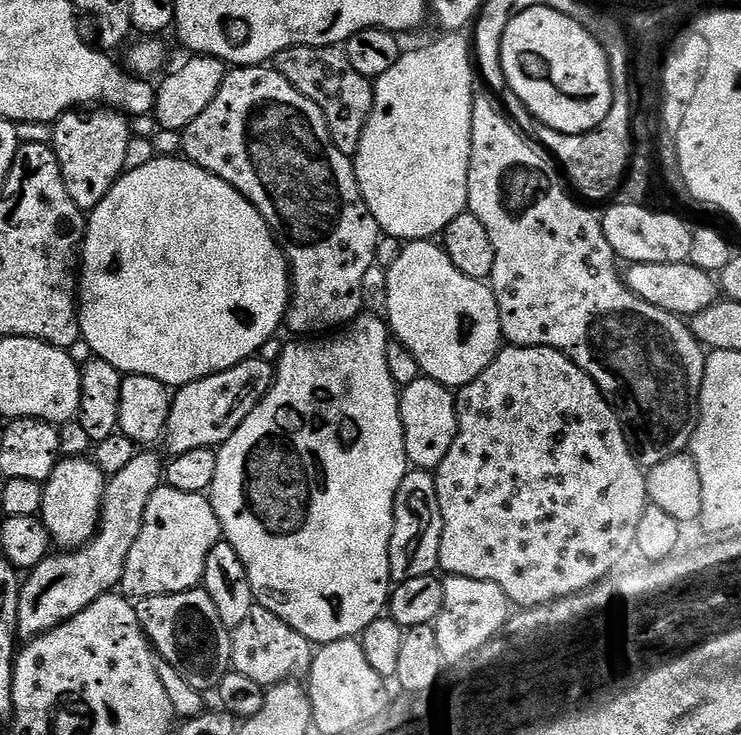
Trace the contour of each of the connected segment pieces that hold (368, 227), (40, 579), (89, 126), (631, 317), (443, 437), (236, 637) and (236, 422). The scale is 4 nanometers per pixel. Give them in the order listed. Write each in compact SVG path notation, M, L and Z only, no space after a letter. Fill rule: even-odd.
M233 67L225 75L222 90L216 95L214 102L210 106L206 106L206 110L202 110L202 114L198 114L198 118L194 118L194 122L190 122L190 126L185 128L182 133L182 139L184 139L183 155L202 170L206 170L210 174L222 178L230 186L234 186L234 190L242 193L257 208L262 214L262 218L272 227L272 231L283 241L284 255L288 257L292 273L292 302L286 317L286 328L297 332L300 335L297 337L312 338L315 337L312 336L315 332L329 331L328 333L331 333L333 330L343 329L365 311L364 279L367 278L368 271L371 270L372 263L376 260L376 251L380 248L382 233L374 214L370 214L370 210L362 198L362 190L358 186L353 161L345 152L338 150L338 146L334 146L334 138L330 134L322 110L318 110L318 106L314 106L314 102L310 102L310 98L306 98L306 94L299 92L281 72L276 71L275 67Z
M156 450L137 451L134 462L129 462L126 470L122 470L122 474L114 474L107 481L100 527L97 528L96 535L83 548L49 554L37 568L31 569L27 573L18 602L16 630L21 637L41 636L43 632L48 632L62 622L74 618L74 614L86 610L86 606L90 606L90 602L109 595L119 585L126 566L126 558L130 558L130 550L134 546L134 542L138 542L138 530L142 530L142 518L146 518L146 506L150 502L150 494L154 494L154 490L162 487L162 460L160 464L159 454L152 451Z
M107 106L73 110L55 121L51 146L62 166L66 191L70 193L70 198L74 198L81 212L91 213L124 175L134 135L133 129L128 129L128 123L130 120L127 115Z
M484 94L477 95L472 107L472 158L470 182L468 183L468 211L478 218L478 222L482 222L482 226L486 226L490 240L494 242L494 270L490 277L490 287L498 302L503 339L512 346L553 348L569 356L600 387L604 397L616 411L616 417L624 426L624 437L628 440L632 457L640 463L641 468L647 470L658 466L658 462L666 462L666 458L674 458L689 451L692 435L696 429L696 417L700 415L700 391L702 390L706 352L701 344L692 337L691 327L681 317L666 311L665 308L659 308L640 299L629 290L625 277L621 273L620 276L616 273L618 257L610 246L610 242L606 242L603 219L597 213L595 216L590 209L583 208L583 206L588 207L570 191L555 159L540 144L529 139L500 108L496 109L484 97Z
M421 378L410 382L400 392L400 417L404 427L404 441L408 463L416 470L434 470L450 454L454 438L459 434L456 396L453 389L436 380Z
M254 606L243 622L231 629L231 634L232 668L238 674L246 674L246 678L258 682L266 690L274 684L287 684L307 677L312 669L312 641L302 638L298 630L286 626L286 622L282 622L278 614L270 614L270 610Z
M259 358L244 360L230 370L210 374L175 389L168 429L164 431L162 444L168 447L169 457L186 454L186 450L199 448L219 449L250 418L250 414L262 402L262 398L276 380L277 369L270 361Z

